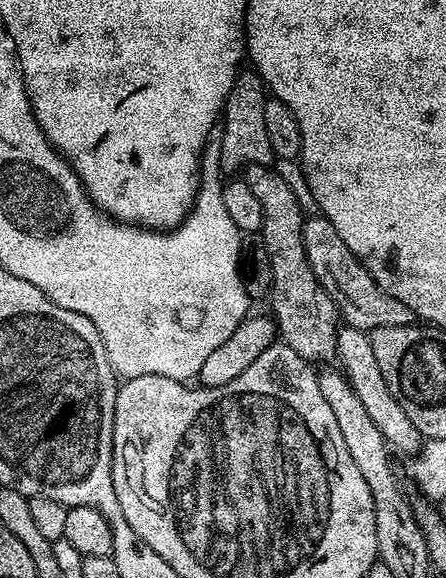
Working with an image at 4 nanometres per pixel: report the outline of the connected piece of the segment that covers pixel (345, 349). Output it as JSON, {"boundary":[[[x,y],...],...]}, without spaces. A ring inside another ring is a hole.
{"boundary":[[[343,325],[337,329],[336,333],[336,355],[337,361],[341,362],[340,368],[348,383],[354,388],[355,395],[366,407],[366,412],[370,415],[370,420],[378,426],[382,436],[388,444],[397,452],[404,452],[407,456],[417,453],[423,443],[423,438],[409,416],[403,411],[390,392],[389,385],[386,384],[382,370],[375,359],[374,348],[371,337],[363,330],[358,330],[349,325]]]}

